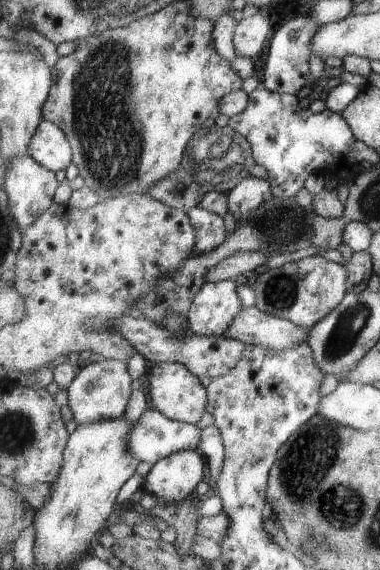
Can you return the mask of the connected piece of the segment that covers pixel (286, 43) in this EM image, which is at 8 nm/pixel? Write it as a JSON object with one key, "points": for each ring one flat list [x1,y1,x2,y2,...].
{"points":[[297,16,276,31,264,59,262,87,271,92,296,95,306,85,310,79,311,41,319,25,311,16]]}

